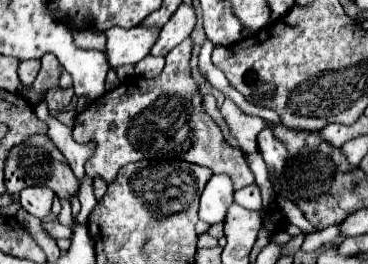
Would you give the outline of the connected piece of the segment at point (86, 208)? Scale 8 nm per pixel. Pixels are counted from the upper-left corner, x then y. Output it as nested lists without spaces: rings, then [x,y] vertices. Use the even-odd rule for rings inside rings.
[[[84,175],[84,179],[82,179],[82,193],[80,193],[80,203],[82,203],[82,211],[80,211],[80,215],[78,215],[78,225],[86,225],[86,221],[88,221],[88,215],[90,215],[90,211],[94,209],[94,205],[96,205],[96,197],[94,197],[94,179],[92,177],[88,177],[88,175]]]

